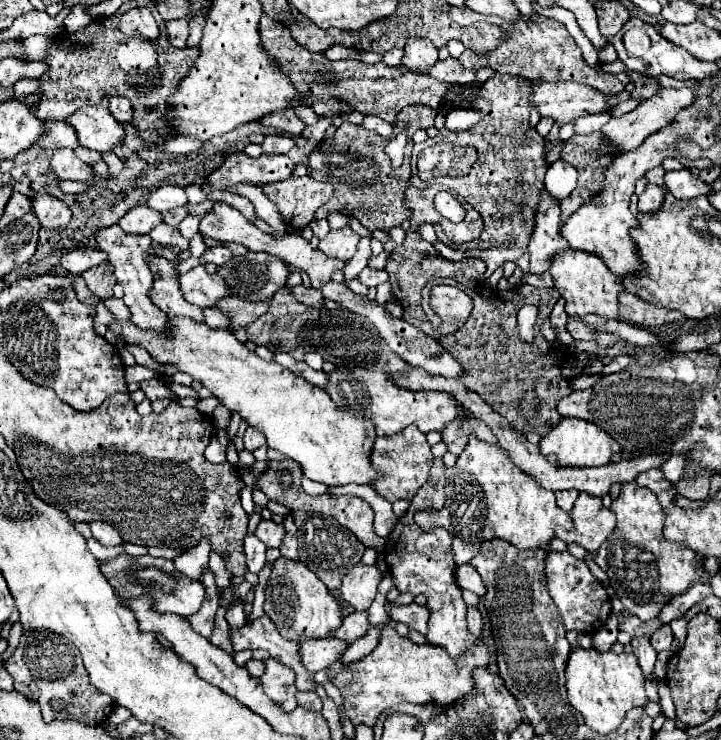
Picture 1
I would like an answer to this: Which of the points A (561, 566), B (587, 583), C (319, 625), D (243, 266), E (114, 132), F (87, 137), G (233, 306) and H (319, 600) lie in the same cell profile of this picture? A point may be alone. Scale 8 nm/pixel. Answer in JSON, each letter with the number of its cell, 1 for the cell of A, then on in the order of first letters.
{"A":1,"B":1,"C":2,"D":3,"E":4,"F":4,"G":5,"H":2}

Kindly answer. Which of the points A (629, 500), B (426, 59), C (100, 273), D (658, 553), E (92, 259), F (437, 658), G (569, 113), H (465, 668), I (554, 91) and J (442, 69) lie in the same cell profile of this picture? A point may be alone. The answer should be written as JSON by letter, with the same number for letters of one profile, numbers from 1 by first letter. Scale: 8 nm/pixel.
{"A":1,"B":2,"C":3,"D":1,"E":4,"F":5,"G":6,"H":5,"I":6,"J":7}

